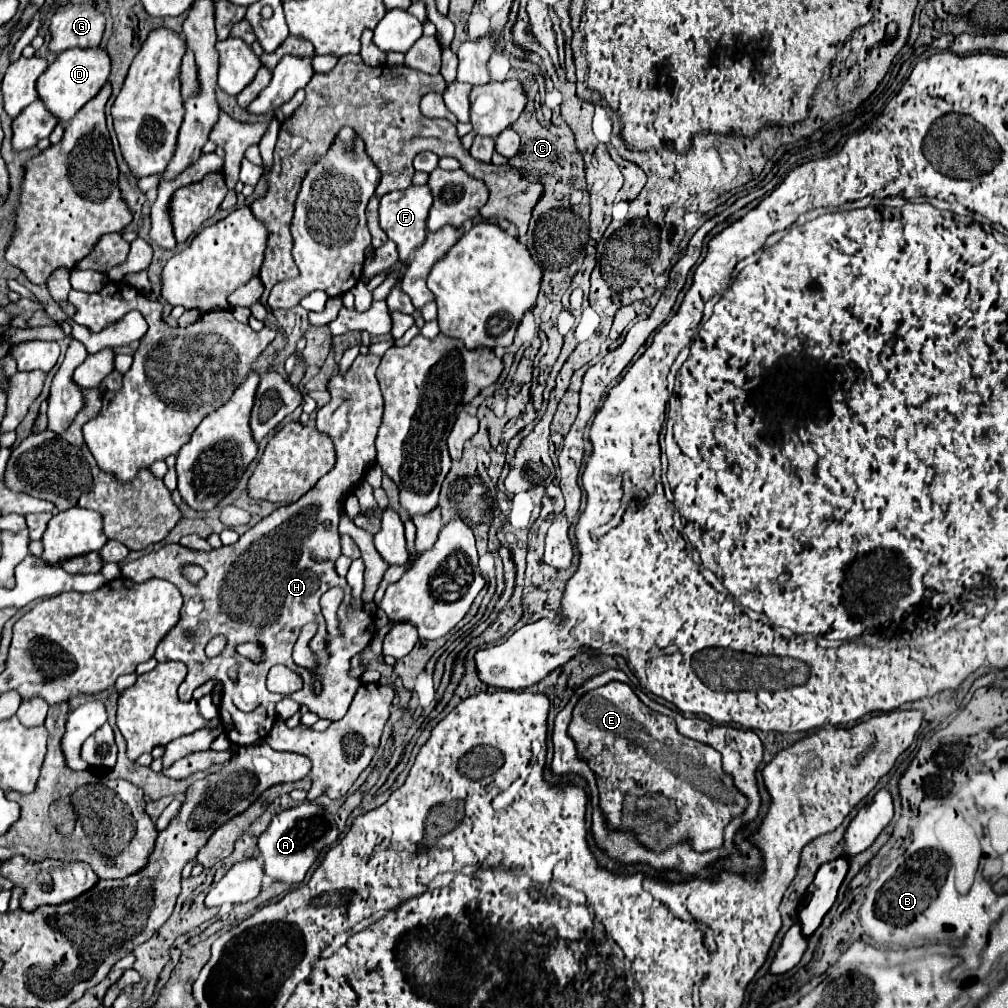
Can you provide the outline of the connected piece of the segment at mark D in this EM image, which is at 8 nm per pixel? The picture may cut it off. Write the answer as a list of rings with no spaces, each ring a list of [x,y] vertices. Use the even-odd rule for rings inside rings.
[[[102,47],[90,49],[68,49],[62,51],[52,65],[38,77],[38,97],[44,101],[48,111],[52,111],[62,121],[72,119],[108,81],[112,59]]]

